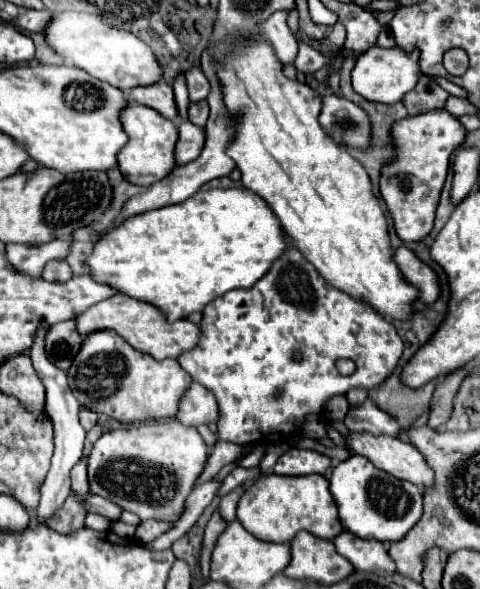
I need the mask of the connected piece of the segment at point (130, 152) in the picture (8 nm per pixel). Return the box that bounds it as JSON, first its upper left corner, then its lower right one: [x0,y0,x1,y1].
[118,103,176,187]

